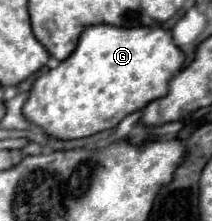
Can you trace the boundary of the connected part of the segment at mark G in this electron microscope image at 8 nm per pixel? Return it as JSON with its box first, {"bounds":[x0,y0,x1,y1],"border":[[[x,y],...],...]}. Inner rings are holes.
{"bounds":[24,25,184,139],"border":[[[90,25],[82,31],[76,49],[56,69],[42,73],[24,103],[24,115],[28,121],[40,125],[48,135],[58,139],[90,137],[98,131],[114,129],[126,115],[144,109],[150,101],[168,93],[168,83],[184,63],[182,49],[174,43],[172,33],[160,25],[148,27],[114,27],[114,25]]]}

